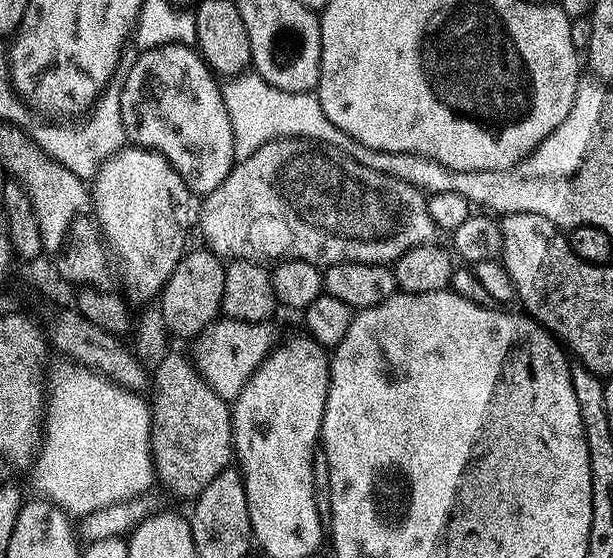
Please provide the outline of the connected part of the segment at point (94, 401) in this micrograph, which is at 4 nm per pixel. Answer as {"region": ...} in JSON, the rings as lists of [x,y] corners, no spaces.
{"region":[[[61,360],[57,367],[54,365],[47,374],[47,401],[45,404],[45,425],[41,439],[41,449],[37,457],[31,463],[33,470],[33,486],[38,490],[40,497],[46,502],[53,502],[60,510],[70,516],[84,516],[91,512],[99,512],[99,508],[107,508],[107,504],[119,504],[123,500],[131,500],[143,492],[154,489],[155,475],[153,472],[153,453],[151,452],[151,428],[153,416],[148,401],[141,399],[142,395],[135,390],[128,390],[111,379],[105,378],[94,370],[88,370],[85,366],[79,366],[76,362]]]}

